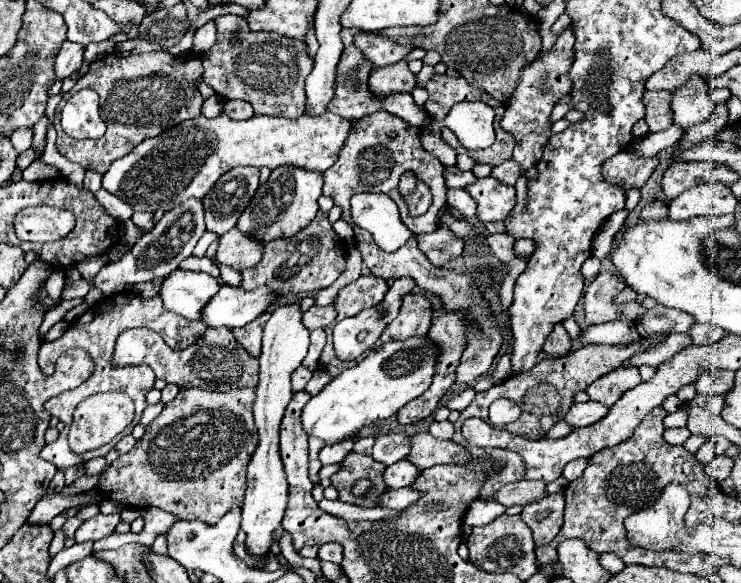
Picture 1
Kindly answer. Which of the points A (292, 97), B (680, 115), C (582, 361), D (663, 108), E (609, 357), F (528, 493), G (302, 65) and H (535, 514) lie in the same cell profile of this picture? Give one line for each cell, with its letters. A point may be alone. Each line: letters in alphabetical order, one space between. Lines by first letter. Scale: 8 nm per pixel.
A G
B
C E
D
F
H

